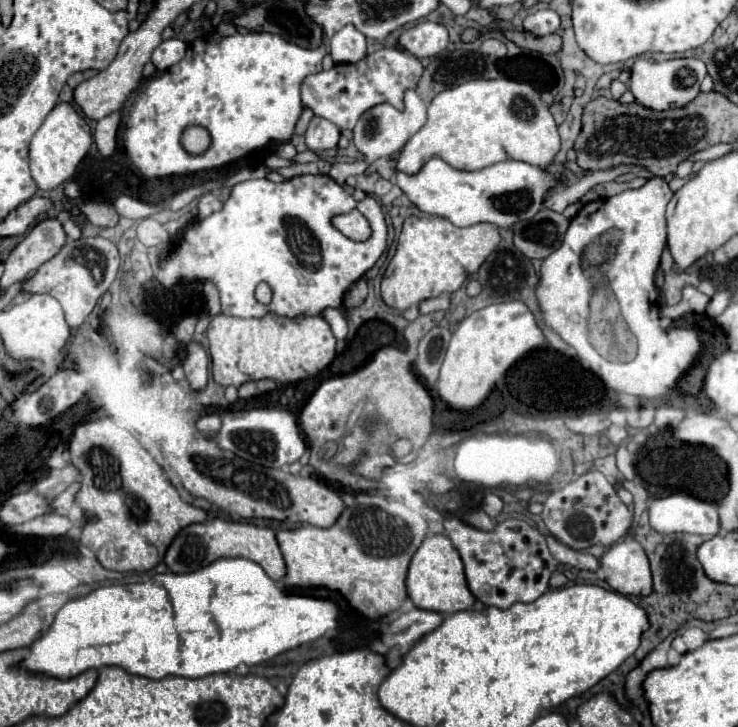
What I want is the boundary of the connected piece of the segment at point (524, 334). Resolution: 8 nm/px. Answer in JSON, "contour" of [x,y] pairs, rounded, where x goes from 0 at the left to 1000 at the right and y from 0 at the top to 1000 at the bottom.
{"contour":[[[691,414],[642,428],[612,461],[593,519],[596,549],[618,565],[634,565],[653,557],[656,549],[667,541],[672,524],[680,521],[686,508],[691,508],[691,502],[696,502],[710,486],[734,475],[734,455],[710,417]]]}

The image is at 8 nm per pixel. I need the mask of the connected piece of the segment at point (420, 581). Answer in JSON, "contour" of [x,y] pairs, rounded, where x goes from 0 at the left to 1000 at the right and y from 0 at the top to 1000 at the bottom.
{"contour":[[[585,736],[572,744],[572,750],[566,752],[566,758],[556,772],[550,810],[553,810],[553,821],[564,835],[591,840],[591,843],[631,840],[645,827],[634,810],[623,761],[615,755],[612,744],[604,736]]]}

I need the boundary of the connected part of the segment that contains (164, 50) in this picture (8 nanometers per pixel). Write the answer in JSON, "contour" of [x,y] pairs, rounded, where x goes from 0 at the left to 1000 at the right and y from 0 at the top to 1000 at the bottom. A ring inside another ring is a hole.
{"contour":[[[233,51],[233,54],[225,54],[220,56],[209,73],[206,73],[206,87],[211,89],[211,95],[217,98],[225,98],[228,92],[238,89],[241,84],[247,84],[247,78],[252,76],[252,59]]]}

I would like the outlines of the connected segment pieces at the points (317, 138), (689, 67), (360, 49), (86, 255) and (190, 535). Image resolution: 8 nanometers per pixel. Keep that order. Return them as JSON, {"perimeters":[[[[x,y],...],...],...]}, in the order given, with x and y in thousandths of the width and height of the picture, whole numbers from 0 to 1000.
{"perimeters":[[[[425,161],[417,172],[415,180],[415,199],[420,208],[434,208],[434,205],[453,205],[458,202],[461,191],[461,177],[447,169],[444,164]]],[[[921,78],[908,84],[862,81],[856,89],[854,125],[864,144],[886,150],[886,153],[905,153],[905,150],[927,147],[935,139],[940,139],[949,128],[951,109],[954,109],[954,87],[943,78]]],[[[469,34],[447,54],[447,76],[453,87],[482,87],[496,76],[496,51]]],[[[111,326],[108,331],[95,329],[79,351],[62,359],[41,384],[30,387],[30,400],[43,406],[49,403],[73,406],[76,400],[76,414],[84,420],[89,431],[89,444],[95,447],[95,453],[106,453],[117,442],[117,436],[127,428],[138,406],[149,398],[152,387],[157,384],[160,367],[163,367],[163,351],[152,331],[141,326]]],[[[282,717],[282,719],[266,719],[255,722],[241,733],[241,739],[233,744],[230,755],[225,758],[222,774],[236,785],[236,788],[257,788],[266,785],[268,777],[279,780],[287,772],[298,766],[331,766],[344,774],[350,774],[366,796],[379,799],[388,791],[388,774],[382,766],[382,758],[374,744],[374,733],[363,725],[347,725],[339,719],[320,719],[320,717]]]]}

